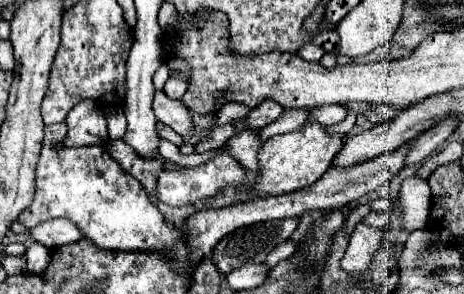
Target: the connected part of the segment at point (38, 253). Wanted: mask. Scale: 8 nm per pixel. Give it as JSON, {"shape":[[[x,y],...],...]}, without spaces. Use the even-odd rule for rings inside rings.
{"shape":[[[30,244],[26,248],[26,268],[30,274],[44,272],[50,264],[50,250],[42,248],[42,244]]]}

